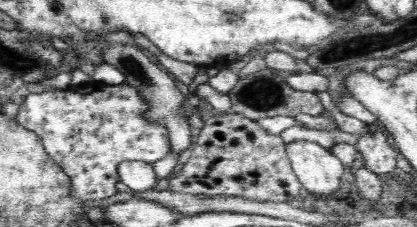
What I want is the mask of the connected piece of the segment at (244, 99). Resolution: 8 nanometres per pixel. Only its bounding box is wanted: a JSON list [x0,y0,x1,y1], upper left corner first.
[228,68,325,120]

